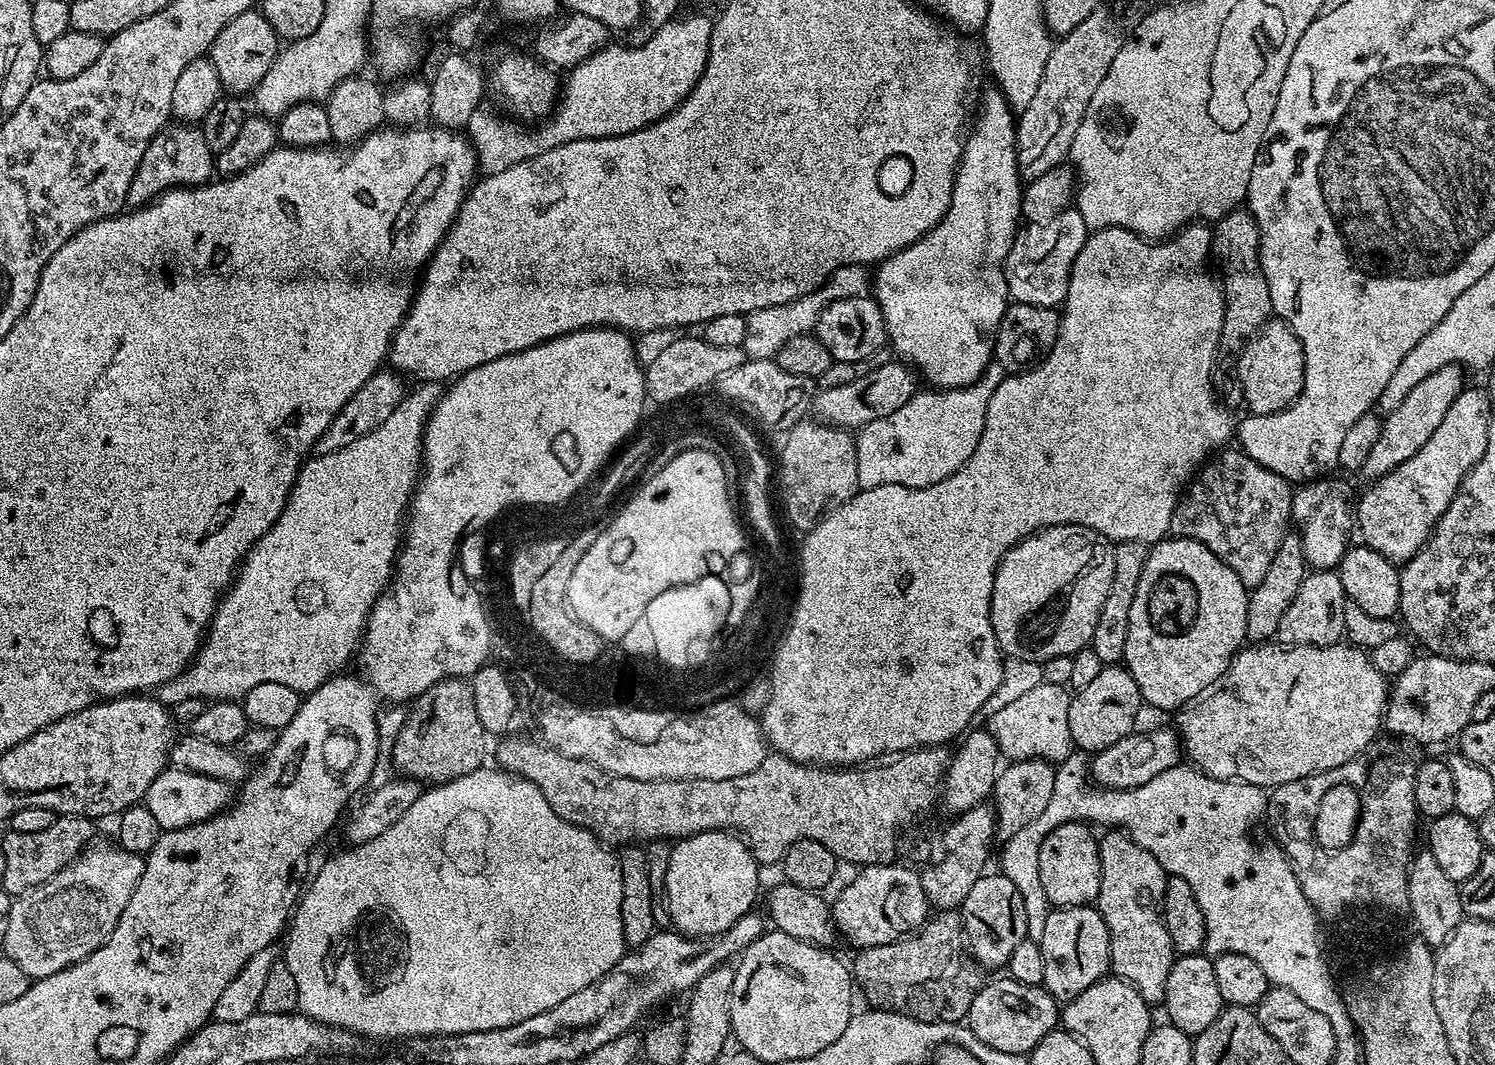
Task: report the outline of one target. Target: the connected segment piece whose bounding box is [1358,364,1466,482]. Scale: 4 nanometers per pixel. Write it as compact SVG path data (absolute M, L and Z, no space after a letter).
M1447 364L1442 370L1434 370L1434 374L1422 378L1422 382L1418 382L1418 386L1414 386L1414 390L1410 390L1410 394L1406 394L1402 402L1398 402L1393 412L1381 419L1378 438L1370 449L1366 462L1362 462L1358 469L1358 476L1364 482L1382 478L1390 470L1402 466L1406 458L1414 458L1414 454L1418 454L1418 450L1426 446L1430 434L1434 434L1434 430L1438 430L1438 425L1442 423L1442 418L1446 418L1446 410L1454 406L1454 398L1458 398L1458 394L1464 391L1466 381L1463 374L1465 375L1455 364Z

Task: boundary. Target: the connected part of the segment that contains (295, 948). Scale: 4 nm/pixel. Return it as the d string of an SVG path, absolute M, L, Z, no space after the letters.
M485 766L462 778L429 787L421 791L418 802L414 802L390 830L382 830L382 834L370 838L370 842L345 849L330 857L317 870L316 877L307 881L290 917L290 927L283 941L284 952L282 948L282 962L290 966L290 974L294 974L294 983L298 985L299 1011L323 1024L345 1028L361 1038L373 1036L376 1040L397 1041L413 1036L457 1036L478 1030L498 1030L514 1022L526 1022L526 1018L534 1018L534 1014L550 1010L550 1006L558 1006L558 1002L570 998L570 994L598 982L598 978L624 957L619 859L608 853L611 851L595 834L558 818L558 814L550 810L550 802L542 798L538 786L512 772Z

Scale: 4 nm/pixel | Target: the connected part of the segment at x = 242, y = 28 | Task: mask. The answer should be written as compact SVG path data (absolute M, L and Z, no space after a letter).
M249 10L238 14L238 18L234 18L225 26L222 34L214 38L210 49L210 59L214 70L218 70L221 89L228 94L251 93L276 61L281 48L281 41L270 22L266 22L263 11Z

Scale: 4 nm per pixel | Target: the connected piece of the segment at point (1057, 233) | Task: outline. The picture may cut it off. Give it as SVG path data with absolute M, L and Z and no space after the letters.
M1075 206L1064 208L1044 224L1037 224L1027 230L1028 240L1017 238L1004 260L1008 295L1018 304L1056 308L1063 305L1068 293L1072 263L1088 240L1090 230L1086 222L1082 222L1082 214Z

